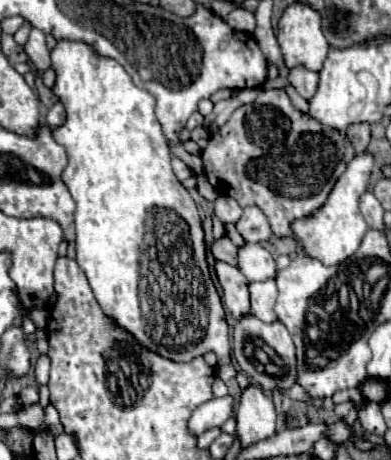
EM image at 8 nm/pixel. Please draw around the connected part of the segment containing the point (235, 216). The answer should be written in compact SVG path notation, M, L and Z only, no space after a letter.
M219 197L215 201L215 215L217 219L227 225L227 223L237 223L241 217L241 207L237 205L237 201L233 201L231 197Z

